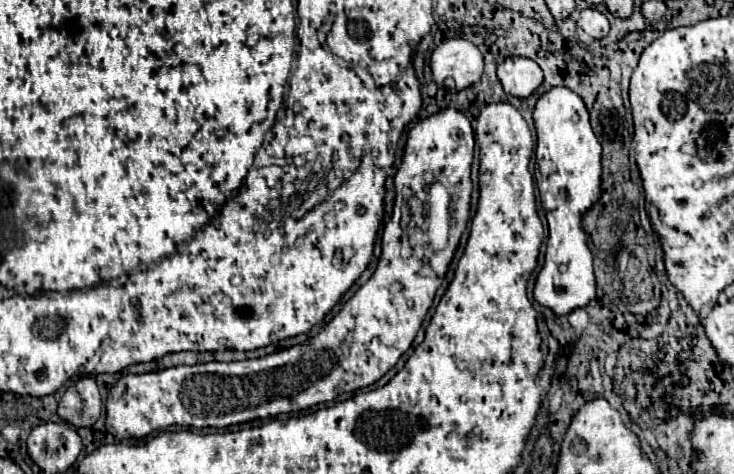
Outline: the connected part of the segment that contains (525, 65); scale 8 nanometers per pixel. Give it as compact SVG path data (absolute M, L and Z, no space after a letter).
M507 57L497 67L497 75L505 93L513 97L529 97L543 83L541 67L525 57Z

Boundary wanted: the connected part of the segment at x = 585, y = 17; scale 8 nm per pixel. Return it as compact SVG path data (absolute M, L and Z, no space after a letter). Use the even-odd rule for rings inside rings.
M585 7L579 13L577 27L583 29L593 39L603 39L609 33L609 21L603 13L599 13L595 7Z

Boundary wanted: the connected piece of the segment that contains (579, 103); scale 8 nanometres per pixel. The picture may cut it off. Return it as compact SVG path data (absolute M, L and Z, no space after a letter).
M553 87L543 93L535 105L533 121L537 129L537 159L551 159L557 167L549 177L537 175L541 205L549 223L549 237L545 265L537 275L533 297L555 315L567 315L577 307L585 307L595 297L593 255L587 247L581 219L599 199L601 143L589 125L589 113L583 99L567 87Z

